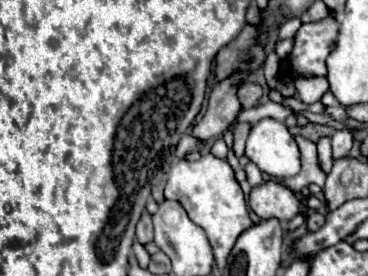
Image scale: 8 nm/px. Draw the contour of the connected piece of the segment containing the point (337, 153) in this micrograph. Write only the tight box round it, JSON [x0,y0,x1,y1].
[332,129,352,159]

